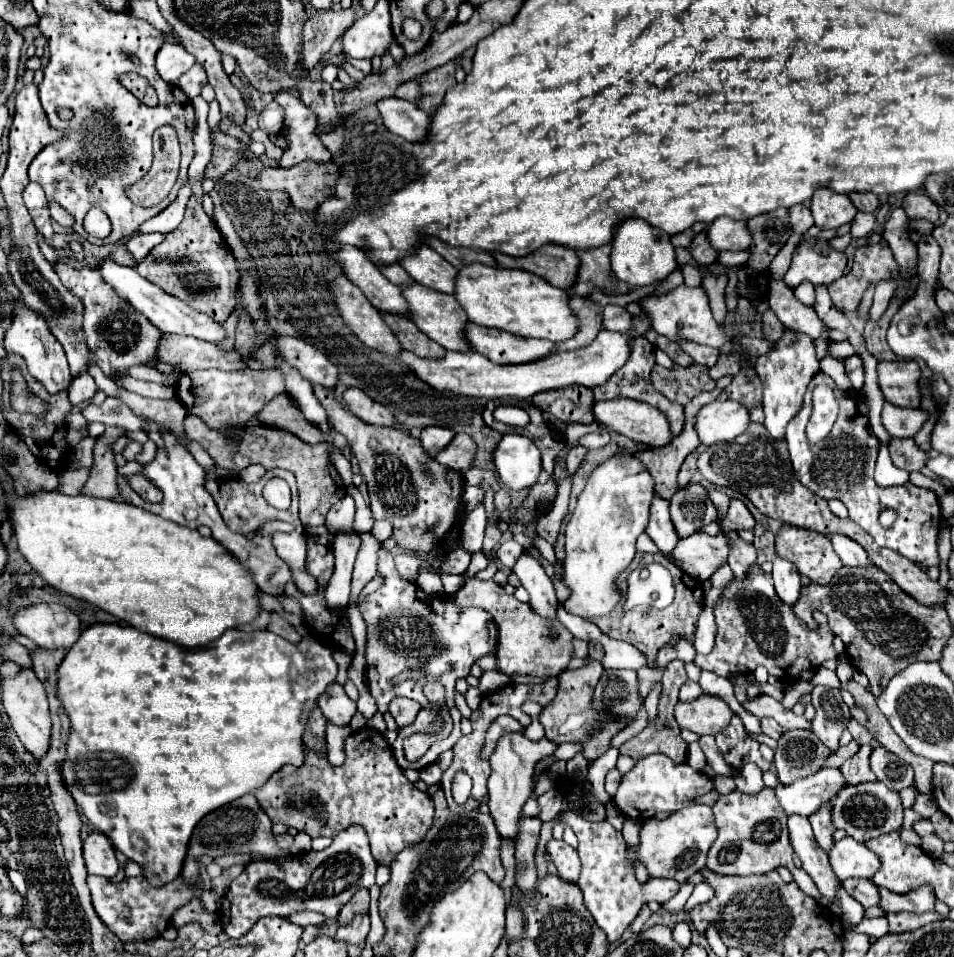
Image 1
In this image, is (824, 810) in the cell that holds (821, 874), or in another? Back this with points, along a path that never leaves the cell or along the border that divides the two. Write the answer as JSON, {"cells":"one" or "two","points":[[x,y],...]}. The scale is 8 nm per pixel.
{"cells":"two","points":[[808,817],[808,820],[812,825],[813,833],[816,837],[817,843],[828,853]]}

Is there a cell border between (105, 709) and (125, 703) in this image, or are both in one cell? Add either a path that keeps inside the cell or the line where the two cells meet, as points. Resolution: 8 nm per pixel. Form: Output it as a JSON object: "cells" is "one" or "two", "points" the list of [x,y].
{"cells":"one","points":[[115,709]]}

